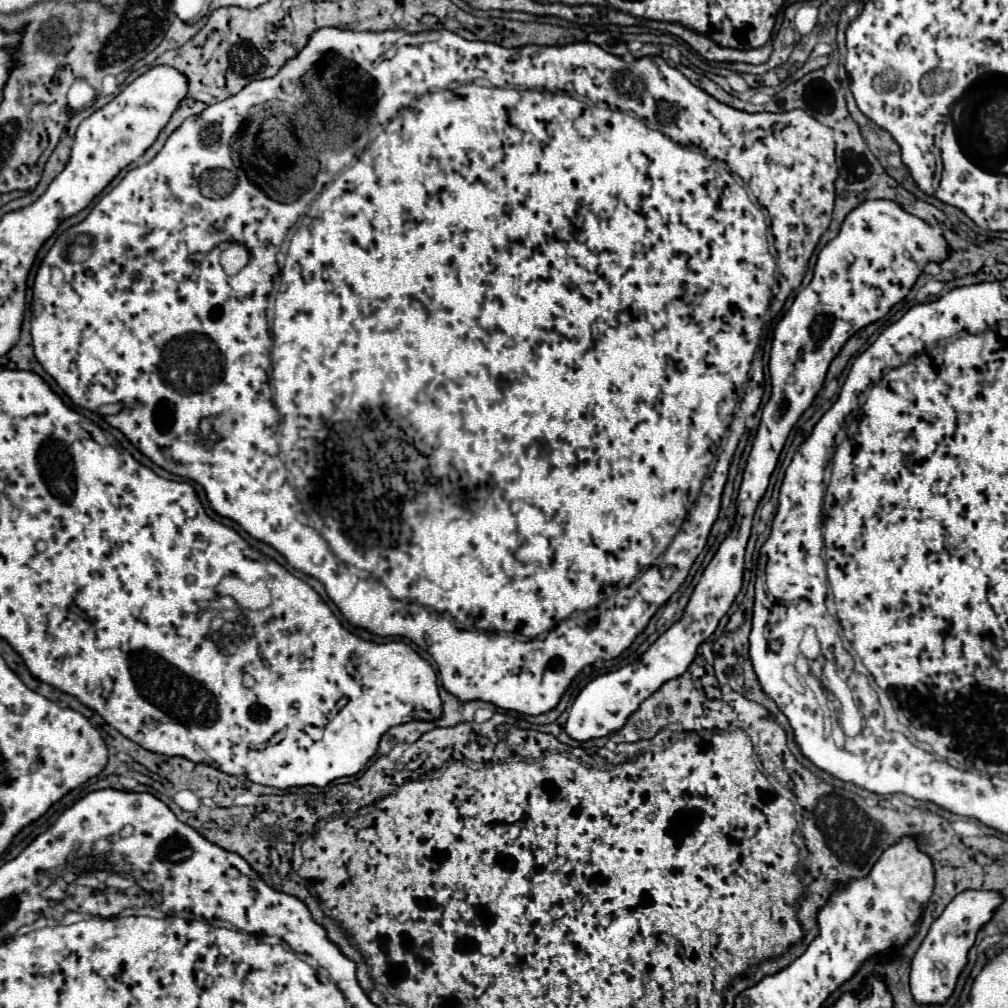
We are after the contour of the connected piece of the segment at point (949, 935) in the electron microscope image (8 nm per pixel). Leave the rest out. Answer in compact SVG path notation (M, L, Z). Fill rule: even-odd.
M964 891L956 895L944 913L932 923L928 935L912 959L910 987L918 1005L944 1005L950 999L958 977L968 963L968 951L974 945L978 931L992 921L996 909L1004 903L1004 897L1004 893L996 891Z

